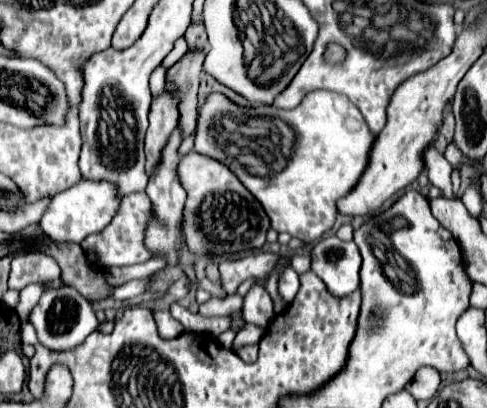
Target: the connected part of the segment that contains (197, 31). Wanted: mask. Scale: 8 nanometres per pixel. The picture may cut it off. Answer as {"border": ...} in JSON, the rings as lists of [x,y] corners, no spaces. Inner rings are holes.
{"border":[[[189,26],[185,32],[185,38],[189,42],[189,48],[203,48],[207,46],[207,36],[203,26]]]}

